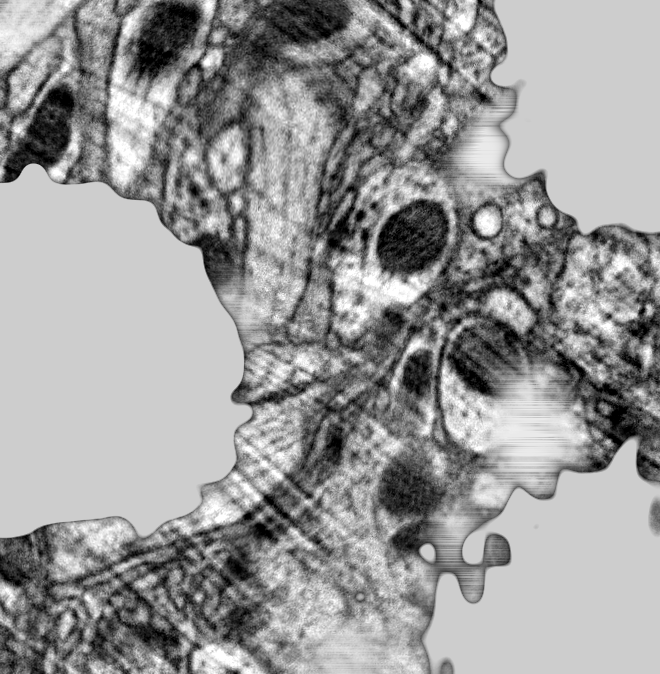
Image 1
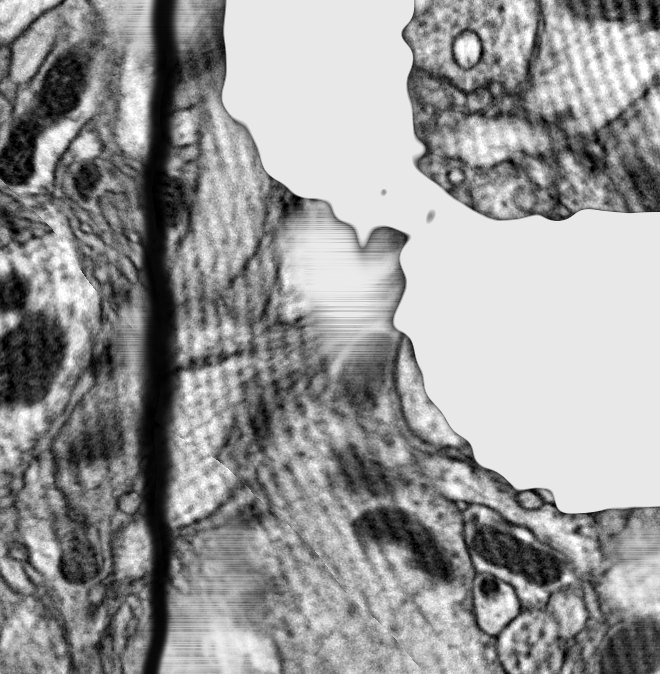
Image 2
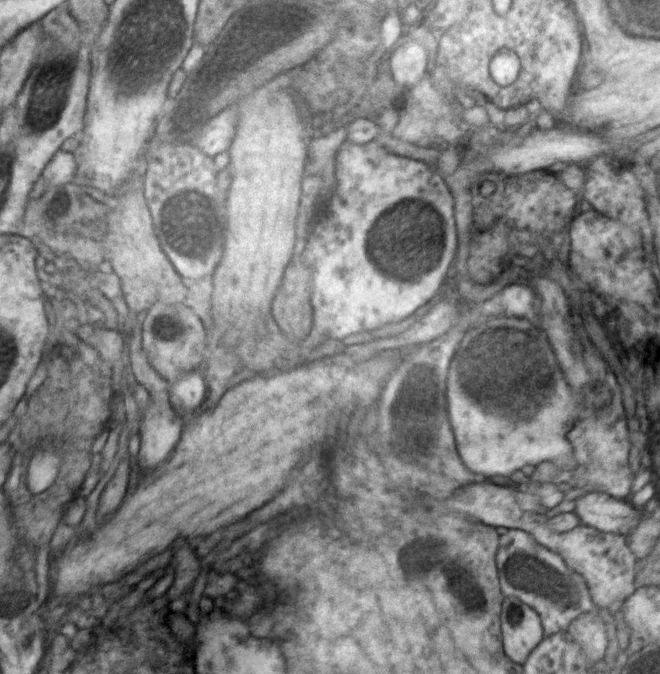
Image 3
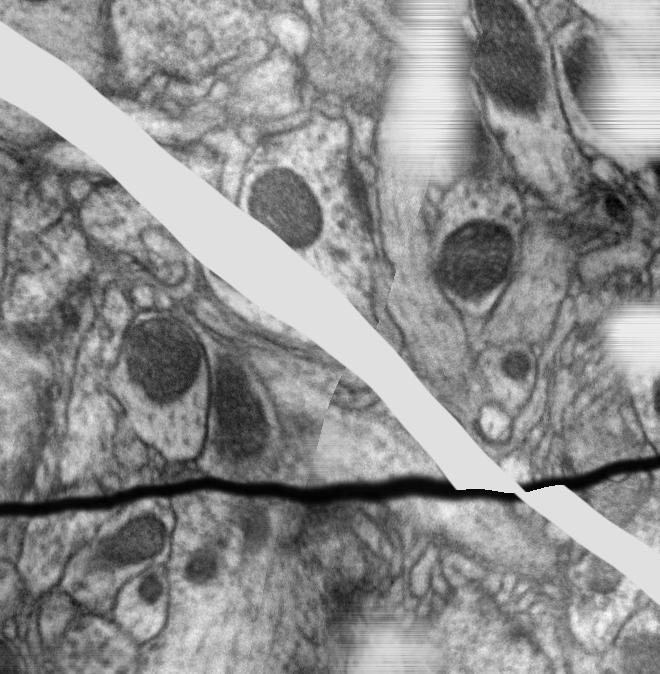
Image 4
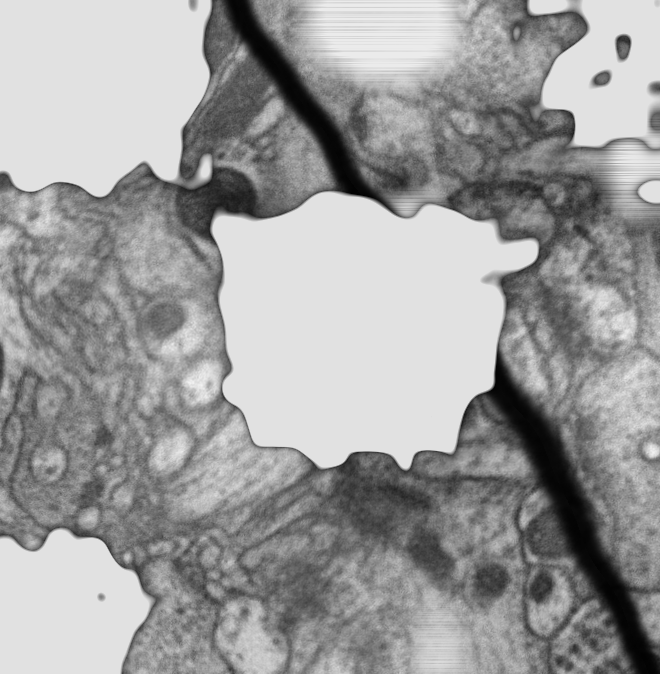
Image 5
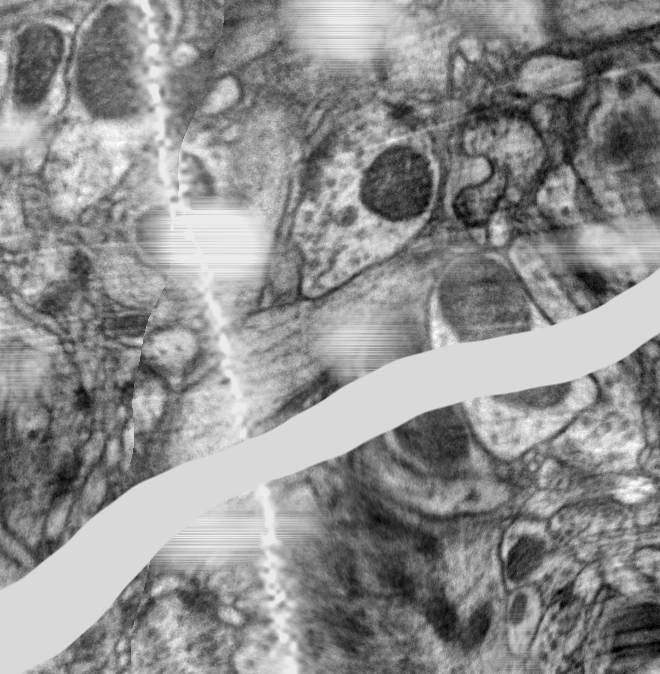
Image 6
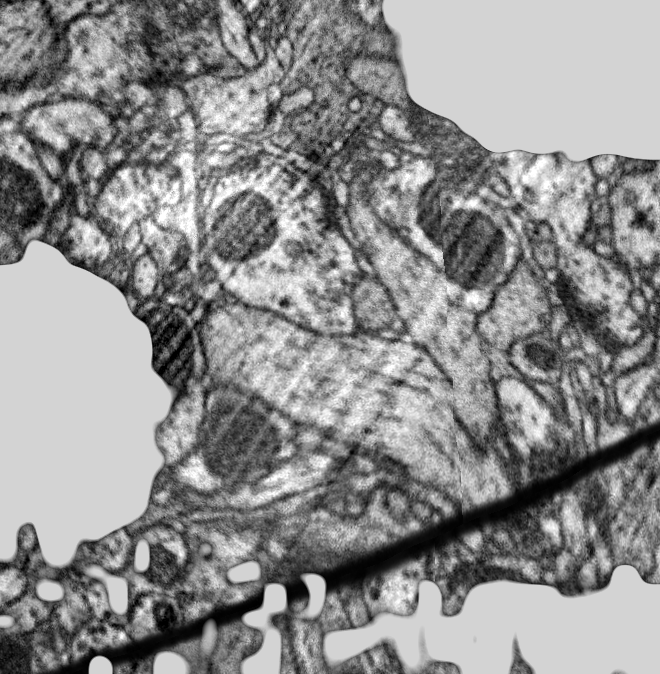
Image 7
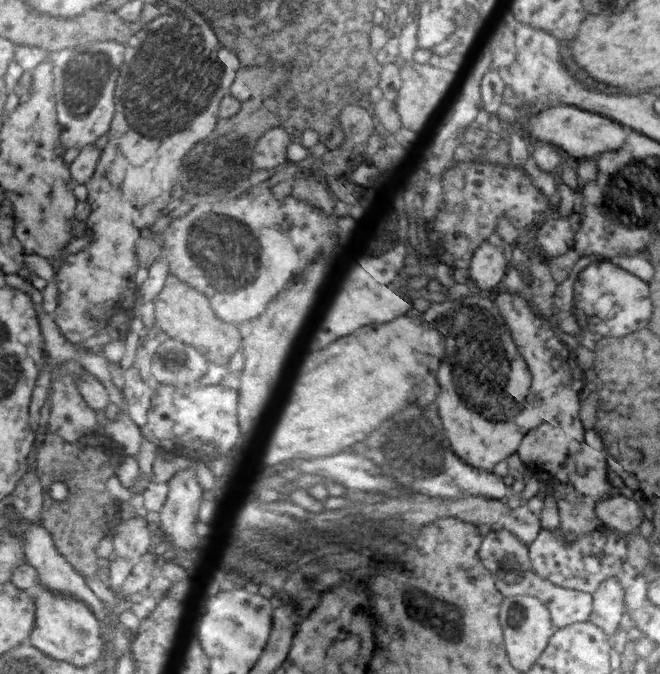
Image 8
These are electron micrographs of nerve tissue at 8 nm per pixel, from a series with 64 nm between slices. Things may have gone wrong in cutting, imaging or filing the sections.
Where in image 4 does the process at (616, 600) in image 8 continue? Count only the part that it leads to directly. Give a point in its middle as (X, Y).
(56, 614)

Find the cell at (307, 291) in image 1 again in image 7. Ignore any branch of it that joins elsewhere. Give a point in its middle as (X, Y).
(371, 300)

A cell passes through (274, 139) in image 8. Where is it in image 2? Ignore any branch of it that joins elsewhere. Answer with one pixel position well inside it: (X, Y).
(185, 127)

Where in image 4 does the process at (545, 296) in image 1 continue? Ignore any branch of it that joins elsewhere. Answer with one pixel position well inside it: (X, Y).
(92, 414)

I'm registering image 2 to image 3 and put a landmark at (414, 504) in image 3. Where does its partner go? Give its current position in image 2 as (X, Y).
(362, 472)

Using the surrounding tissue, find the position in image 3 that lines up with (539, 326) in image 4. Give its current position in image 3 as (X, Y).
(140, 295)

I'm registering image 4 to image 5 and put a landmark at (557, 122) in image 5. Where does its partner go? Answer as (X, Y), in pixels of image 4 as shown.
(113, 82)

